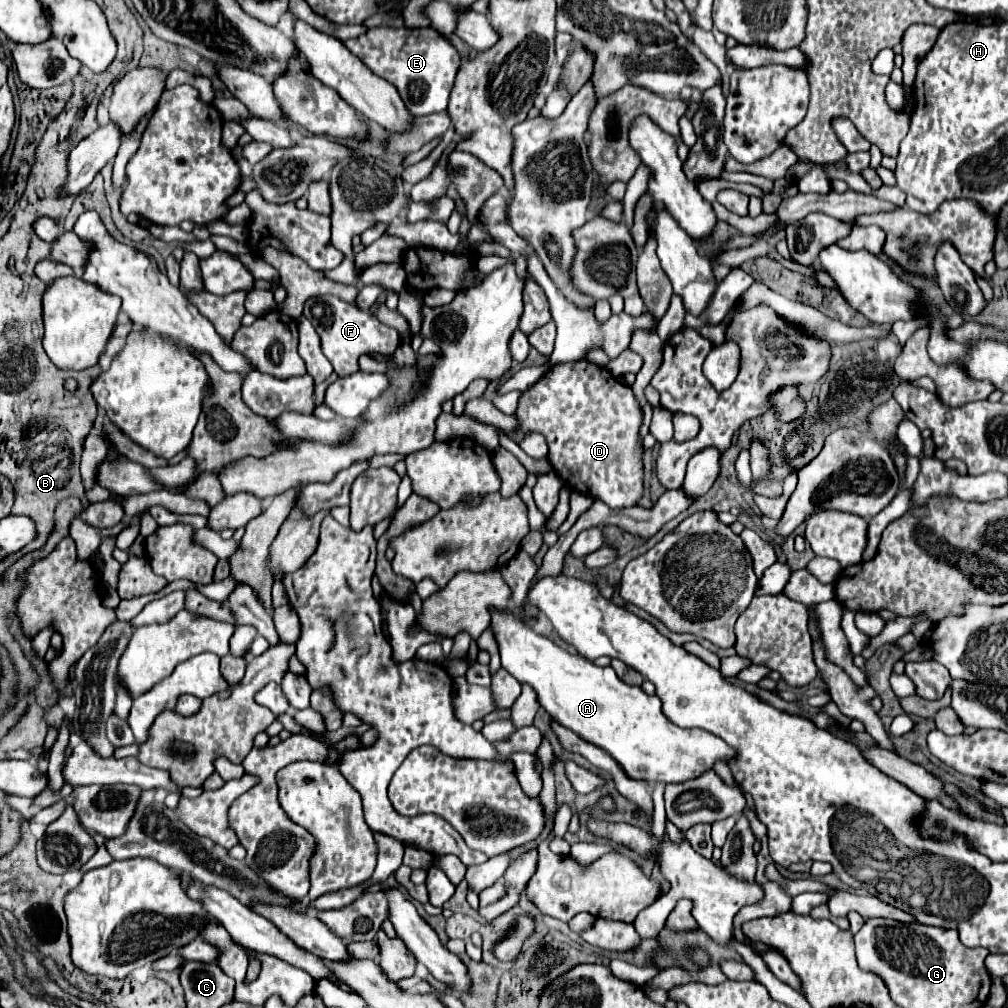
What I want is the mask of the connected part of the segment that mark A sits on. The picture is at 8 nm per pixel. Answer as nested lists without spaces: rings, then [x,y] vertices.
[[[490,607],[490,629],[496,637],[500,657],[502,657],[502,669],[506,669],[510,675],[518,679],[520,685],[530,685],[536,691],[540,707],[550,713],[554,721],[560,725],[572,729],[576,735],[586,739],[588,743],[594,743],[602,747],[606,753],[610,753],[620,767],[630,775],[632,779],[644,779],[644,781],[664,781],[664,783],[680,783],[692,777],[698,777],[702,771],[712,769],[714,761],[728,761],[734,757],[734,751],[716,735],[710,735],[702,729],[682,729],[676,723],[672,723],[664,711],[662,701],[656,695],[646,695],[640,687],[632,687],[624,683],[612,667],[598,667],[586,657],[566,651],[560,645],[552,643],[550,639],[538,635],[528,623],[524,623],[520,617],[516,617],[508,609],[496,609]]]

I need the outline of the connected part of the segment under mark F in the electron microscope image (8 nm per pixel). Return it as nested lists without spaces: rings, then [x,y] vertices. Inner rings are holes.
[[[322,295],[312,297],[304,303],[304,317],[314,325],[316,333],[322,339],[322,353],[328,357],[328,361],[334,365],[334,371],[344,377],[358,371],[358,357],[364,353],[394,353],[400,345],[400,333],[384,323],[380,323],[374,315],[366,311],[358,311],[354,305],[334,297],[334,295]],[[314,309],[320,309],[322,315],[314,315]]]

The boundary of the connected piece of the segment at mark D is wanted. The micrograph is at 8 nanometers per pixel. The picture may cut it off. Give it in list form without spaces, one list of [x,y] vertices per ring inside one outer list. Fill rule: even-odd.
[[[580,359],[580,361],[570,361],[570,363],[560,363],[560,365],[552,365],[530,389],[526,389],[520,397],[516,415],[520,419],[520,431],[538,431],[546,437],[548,441],[548,461],[552,463],[552,469],[556,471],[556,475],[564,481],[564,485],[568,485],[570,489],[576,489],[592,499],[600,499],[602,503],[606,503],[610,509],[624,509],[624,507],[634,507],[638,505],[642,493],[644,493],[644,465],[642,465],[642,457],[644,457],[644,443],[640,437],[640,427],[642,427],[642,407],[638,403],[638,399],[634,397],[632,389],[628,385],[622,385],[606,367],[600,367],[588,359]]]

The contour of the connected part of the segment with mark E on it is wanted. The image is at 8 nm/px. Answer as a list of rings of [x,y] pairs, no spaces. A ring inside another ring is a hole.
[[[374,27],[356,39],[344,41],[344,45],[358,59],[362,59],[362,63],[372,73],[384,77],[398,89],[402,101],[406,103],[406,109],[412,115],[430,115],[446,109],[456,69],[460,65],[460,55],[438,31],[430,27],[426,29]]]

